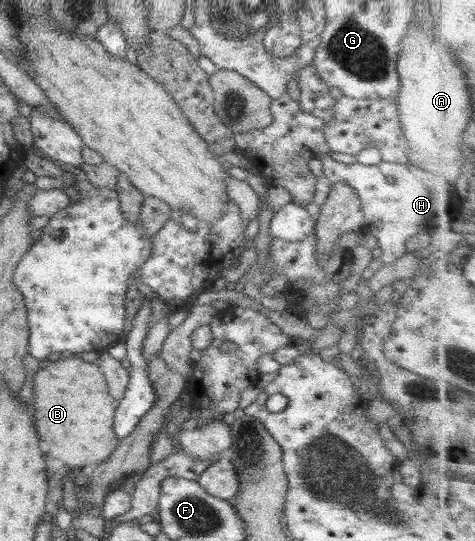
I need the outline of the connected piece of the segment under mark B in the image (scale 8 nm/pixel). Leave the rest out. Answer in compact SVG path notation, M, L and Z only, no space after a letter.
M61 355L55 360L49 360L49 364L33 376L33 386L35 392L32 392L34 397L31 403L34 426L46 455L59 459L67 468L79 466L89 470L97 463L105 462L119 446L120 440L113 432L118 401L109 394L106 378L97 365L81 359L78 355Z

